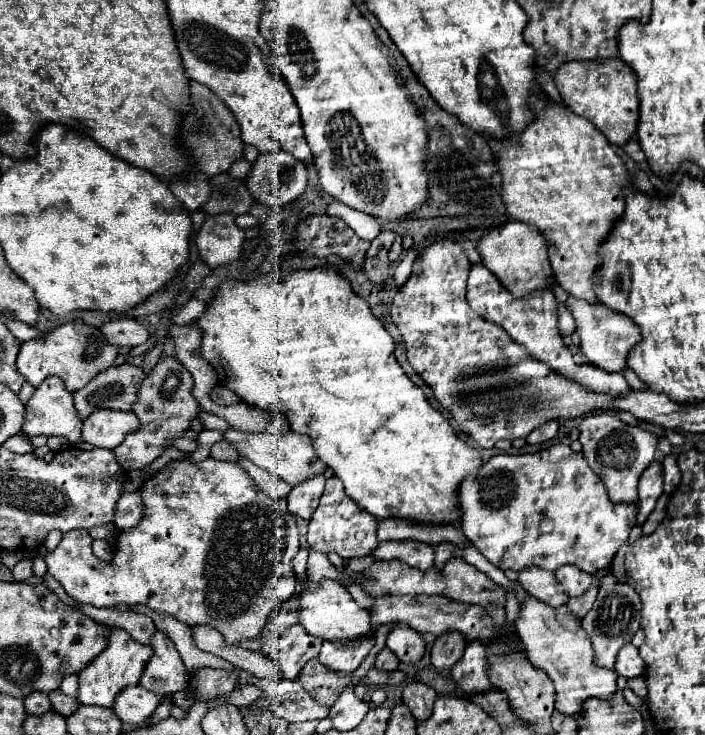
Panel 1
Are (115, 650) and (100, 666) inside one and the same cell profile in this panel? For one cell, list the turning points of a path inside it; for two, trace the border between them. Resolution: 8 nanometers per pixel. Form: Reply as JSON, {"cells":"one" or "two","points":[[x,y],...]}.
{"cells":"one","points":[[102,661]]}

